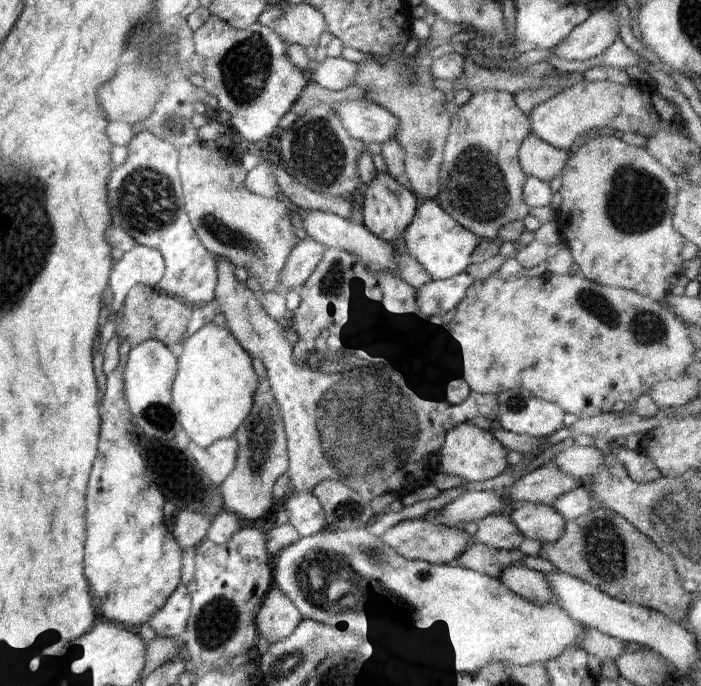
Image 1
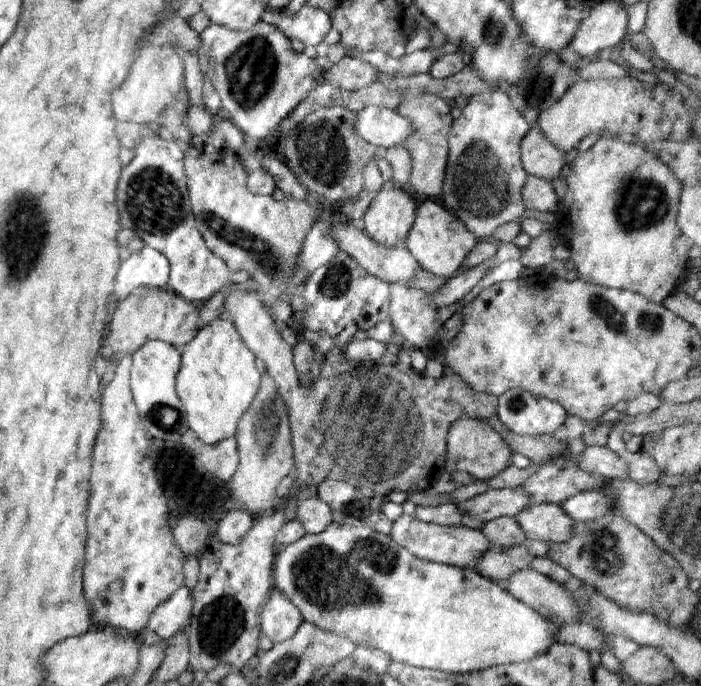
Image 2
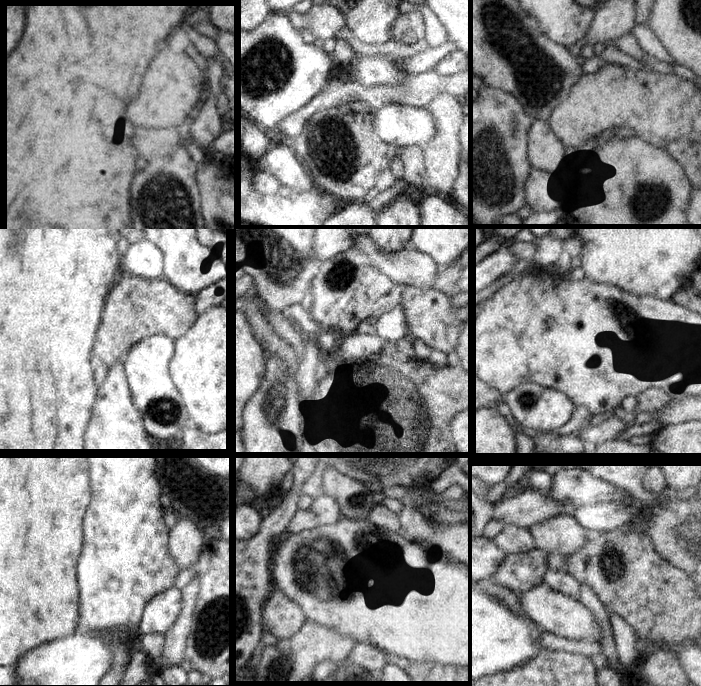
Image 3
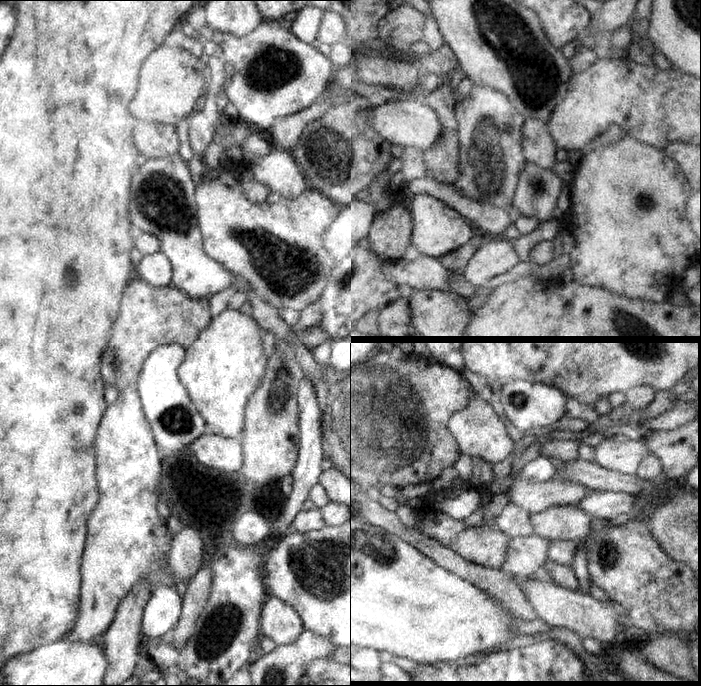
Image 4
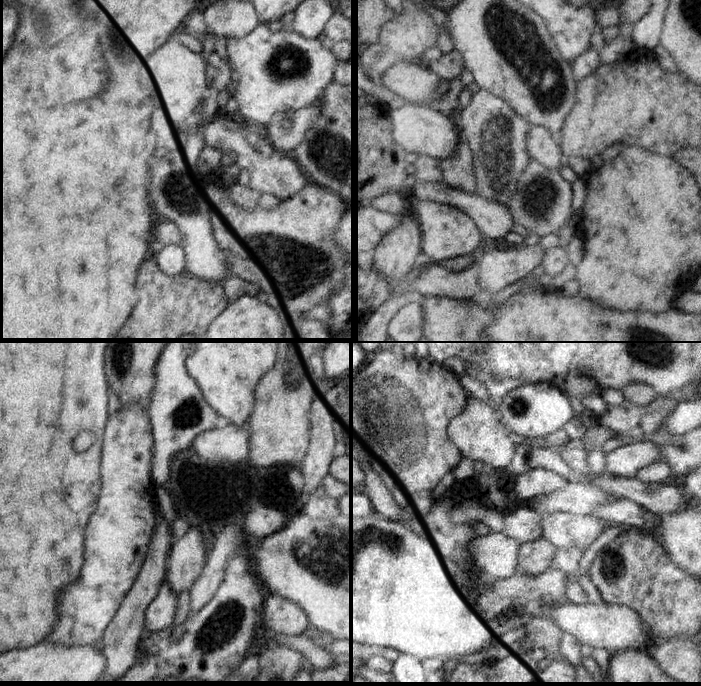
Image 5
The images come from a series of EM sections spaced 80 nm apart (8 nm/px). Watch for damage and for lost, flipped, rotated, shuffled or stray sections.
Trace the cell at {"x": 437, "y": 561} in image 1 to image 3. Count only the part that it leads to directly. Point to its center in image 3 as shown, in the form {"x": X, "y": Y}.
{"x": 477, "y": 559}

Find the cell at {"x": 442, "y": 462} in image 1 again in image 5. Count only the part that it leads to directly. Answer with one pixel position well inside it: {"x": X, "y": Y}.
{"x": 477, "y": 431}

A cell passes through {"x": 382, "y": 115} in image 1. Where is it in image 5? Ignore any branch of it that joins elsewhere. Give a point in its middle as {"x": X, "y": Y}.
{"x": 422, "y": 132}

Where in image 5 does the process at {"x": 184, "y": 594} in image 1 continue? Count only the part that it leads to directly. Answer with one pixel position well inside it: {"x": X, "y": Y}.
{"x": 160, "y": 615}

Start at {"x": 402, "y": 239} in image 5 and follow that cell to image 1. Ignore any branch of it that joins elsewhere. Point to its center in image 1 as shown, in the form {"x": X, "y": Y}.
{"x": 387, "y": 209}

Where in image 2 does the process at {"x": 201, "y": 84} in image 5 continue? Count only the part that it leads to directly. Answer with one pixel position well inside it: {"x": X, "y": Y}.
{"x": 157, "y": 78}

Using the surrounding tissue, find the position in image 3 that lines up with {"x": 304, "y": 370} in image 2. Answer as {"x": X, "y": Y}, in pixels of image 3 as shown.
{"x": 306, "y": 364}

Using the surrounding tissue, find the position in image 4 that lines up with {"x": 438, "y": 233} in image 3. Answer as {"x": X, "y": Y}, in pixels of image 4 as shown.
{"x": 434, "y": 232}

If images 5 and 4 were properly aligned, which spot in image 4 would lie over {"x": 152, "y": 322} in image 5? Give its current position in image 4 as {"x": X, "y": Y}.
{"x": 143, "y": 333}

